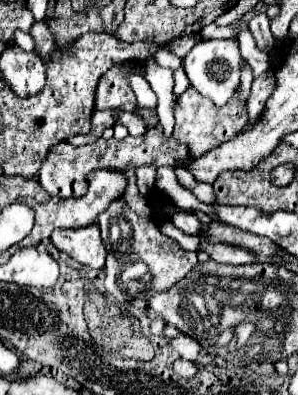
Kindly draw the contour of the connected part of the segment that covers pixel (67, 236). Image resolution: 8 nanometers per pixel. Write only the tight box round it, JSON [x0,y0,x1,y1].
[51,223,105,269]

